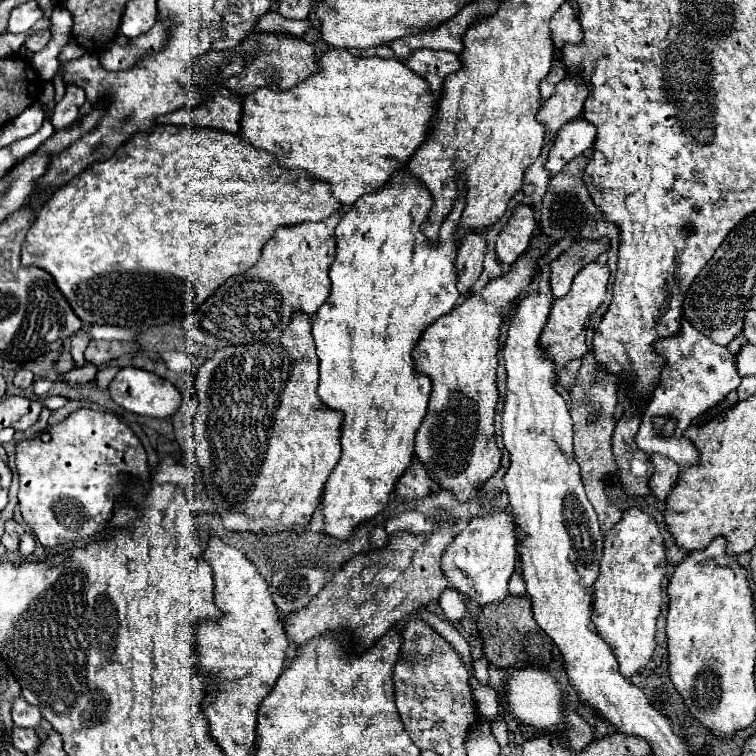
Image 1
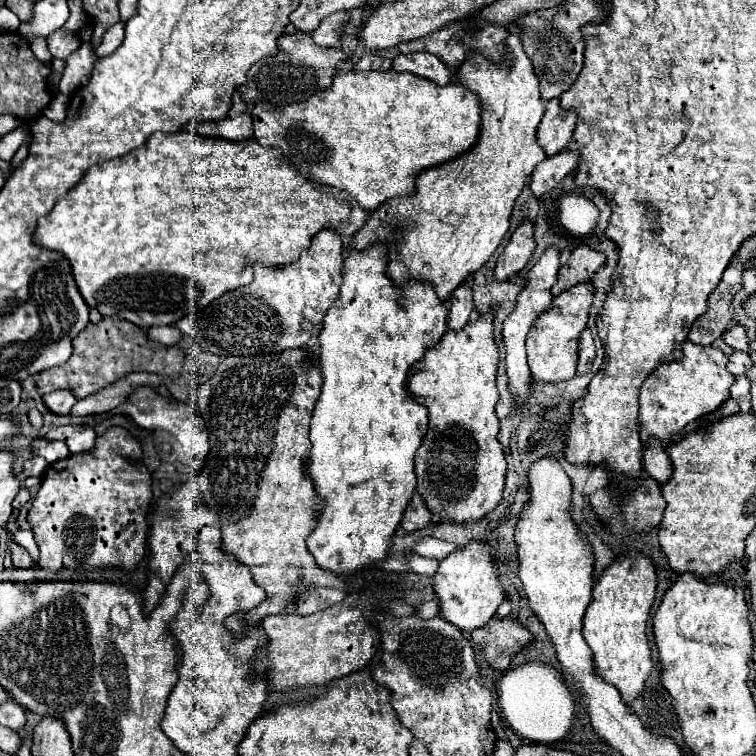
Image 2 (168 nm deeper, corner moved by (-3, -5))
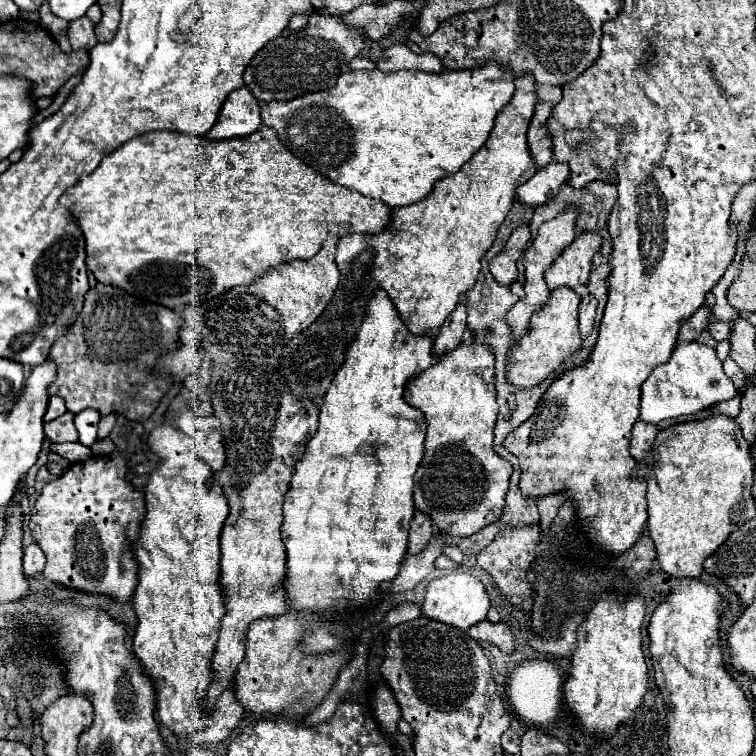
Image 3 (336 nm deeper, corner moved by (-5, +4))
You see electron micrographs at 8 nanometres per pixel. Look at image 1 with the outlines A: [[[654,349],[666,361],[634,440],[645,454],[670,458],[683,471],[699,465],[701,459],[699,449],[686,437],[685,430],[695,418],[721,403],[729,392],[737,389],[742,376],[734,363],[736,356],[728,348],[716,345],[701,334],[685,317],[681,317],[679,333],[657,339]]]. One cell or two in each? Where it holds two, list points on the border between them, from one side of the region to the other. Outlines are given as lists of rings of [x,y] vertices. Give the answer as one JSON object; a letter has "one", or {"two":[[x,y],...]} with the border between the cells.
{"A":"one"}

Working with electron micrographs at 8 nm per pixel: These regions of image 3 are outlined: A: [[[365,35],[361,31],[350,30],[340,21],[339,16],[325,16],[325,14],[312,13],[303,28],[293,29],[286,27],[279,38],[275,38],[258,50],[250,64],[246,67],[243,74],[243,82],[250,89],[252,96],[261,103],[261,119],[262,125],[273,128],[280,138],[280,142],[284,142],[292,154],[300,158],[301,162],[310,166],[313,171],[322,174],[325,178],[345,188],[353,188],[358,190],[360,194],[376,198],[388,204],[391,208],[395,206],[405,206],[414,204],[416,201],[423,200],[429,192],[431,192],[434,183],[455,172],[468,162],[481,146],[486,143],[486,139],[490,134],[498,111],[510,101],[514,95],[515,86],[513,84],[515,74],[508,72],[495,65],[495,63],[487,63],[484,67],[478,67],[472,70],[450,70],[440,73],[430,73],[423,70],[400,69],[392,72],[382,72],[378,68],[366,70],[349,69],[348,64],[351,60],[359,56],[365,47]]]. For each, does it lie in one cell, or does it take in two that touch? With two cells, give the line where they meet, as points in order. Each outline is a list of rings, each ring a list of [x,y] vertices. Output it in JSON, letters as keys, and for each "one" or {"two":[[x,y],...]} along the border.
{"A":{"two":[[348,69],[327,90],[306,92],[285,101],[273,99],[262,104]]}}

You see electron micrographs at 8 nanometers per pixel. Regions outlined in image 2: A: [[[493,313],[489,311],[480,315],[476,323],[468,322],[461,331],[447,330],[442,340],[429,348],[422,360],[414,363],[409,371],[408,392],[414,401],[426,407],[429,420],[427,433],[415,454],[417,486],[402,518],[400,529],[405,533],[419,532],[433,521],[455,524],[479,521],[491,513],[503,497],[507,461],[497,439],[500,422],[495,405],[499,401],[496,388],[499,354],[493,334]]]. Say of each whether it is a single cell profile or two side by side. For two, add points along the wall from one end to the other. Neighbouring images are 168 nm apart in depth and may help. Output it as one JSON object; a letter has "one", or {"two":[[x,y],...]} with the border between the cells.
{"A":{"two":[[415,492],[421,497],[433,520]]}}

